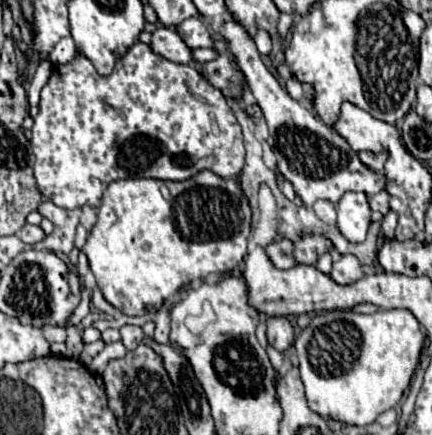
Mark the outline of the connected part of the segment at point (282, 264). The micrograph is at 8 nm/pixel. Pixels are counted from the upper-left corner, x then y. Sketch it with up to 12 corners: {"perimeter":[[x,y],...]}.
{"perimeter":[[290,240],[268,244],[266,254],[280,270],[296,266]]}

